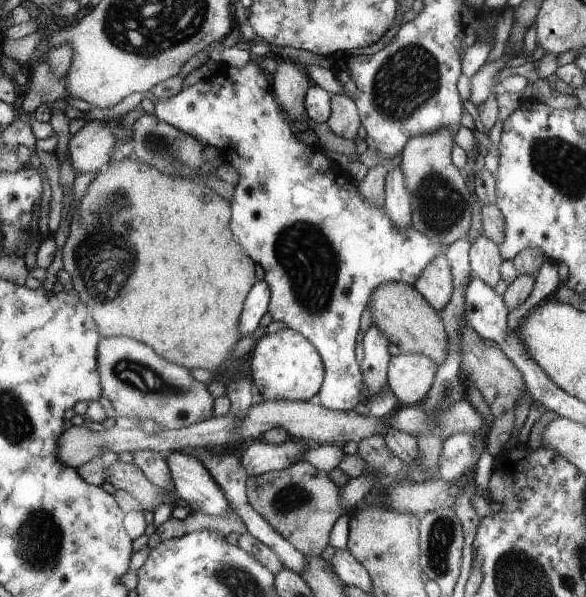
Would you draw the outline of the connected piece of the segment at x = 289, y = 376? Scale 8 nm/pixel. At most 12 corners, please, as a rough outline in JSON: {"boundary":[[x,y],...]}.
{"boundary":[[297,330],[256,342],[248,374],[265,401],[316,400],[325,364]]}

